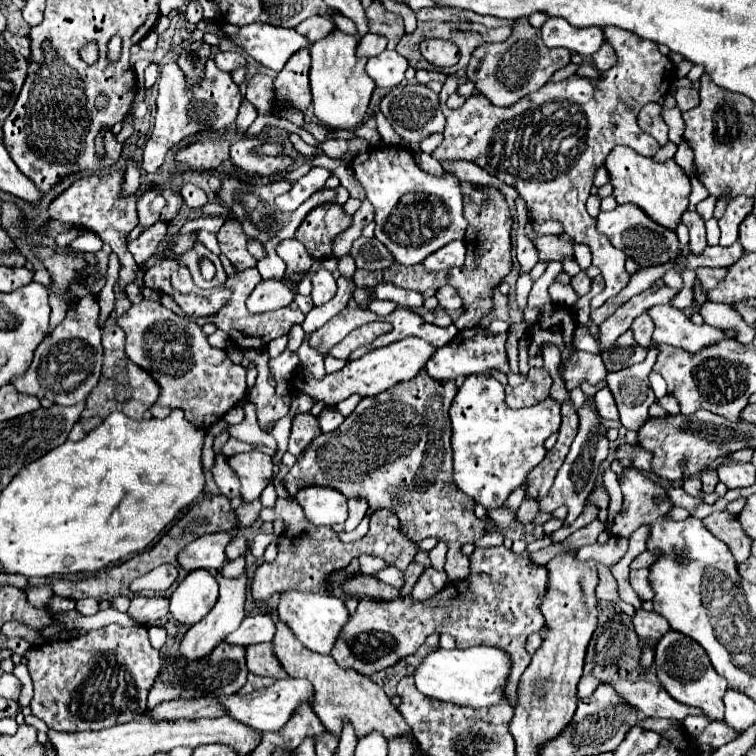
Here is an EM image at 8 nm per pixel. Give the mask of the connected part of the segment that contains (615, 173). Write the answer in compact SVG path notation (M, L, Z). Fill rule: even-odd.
M616 146L606 160L606 168L610 172L610 184L614 186L614 198L618 200L618 204L636 204L654 222L662 224L664 228L676 230L682 214L688 208L690 196L690 180L676 162L670 160L660 164L654 158L638 156L626 146Z

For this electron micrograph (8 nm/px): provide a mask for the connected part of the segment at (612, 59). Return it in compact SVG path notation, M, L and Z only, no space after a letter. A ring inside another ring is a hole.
M602 44L602 48L598 52L594 52L594 66L600 72L606 72L608 68L612 68L616 64L616 52L614 48L610 48L610 44Z

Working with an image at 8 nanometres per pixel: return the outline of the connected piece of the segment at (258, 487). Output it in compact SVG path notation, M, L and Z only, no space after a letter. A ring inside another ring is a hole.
M252 450L246 454L234 454L228 458L230 468L240 478L240 498L244 502L252 502L260 498L262 490L268 486L272 478L272 460L268 454L260 450Z

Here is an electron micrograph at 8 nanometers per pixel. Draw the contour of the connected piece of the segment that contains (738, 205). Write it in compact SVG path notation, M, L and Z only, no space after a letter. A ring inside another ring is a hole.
M734 196L726 204L726 212L720 218L720 230L722 230L720 246L728 246L738 240L738 226L752 212L753 204L753 197L748 196Z

